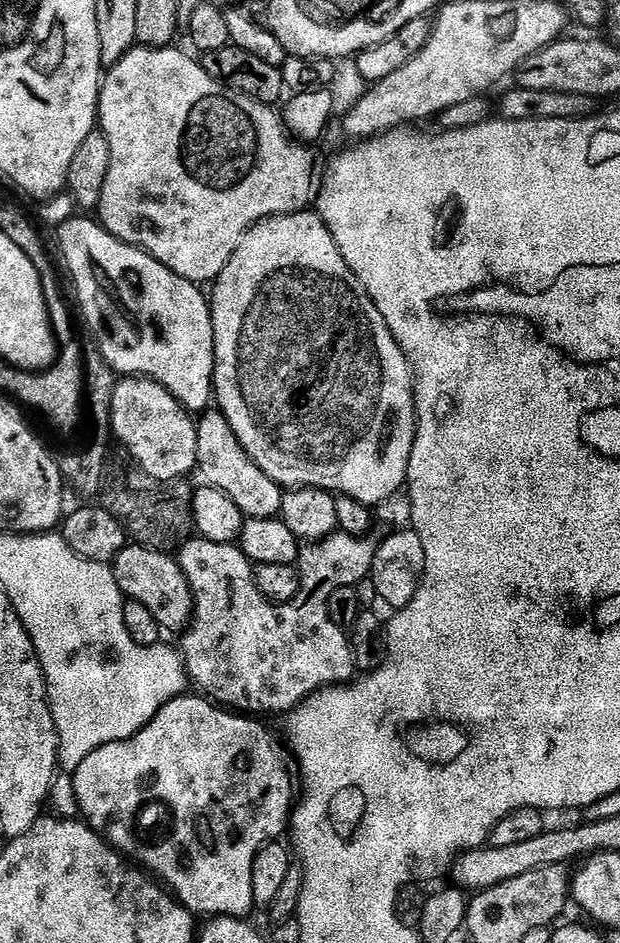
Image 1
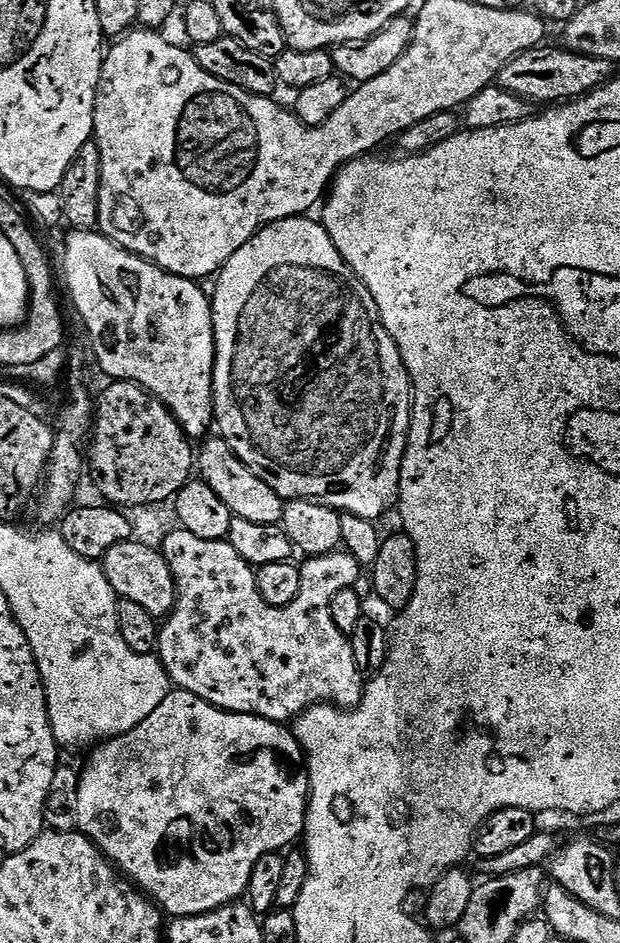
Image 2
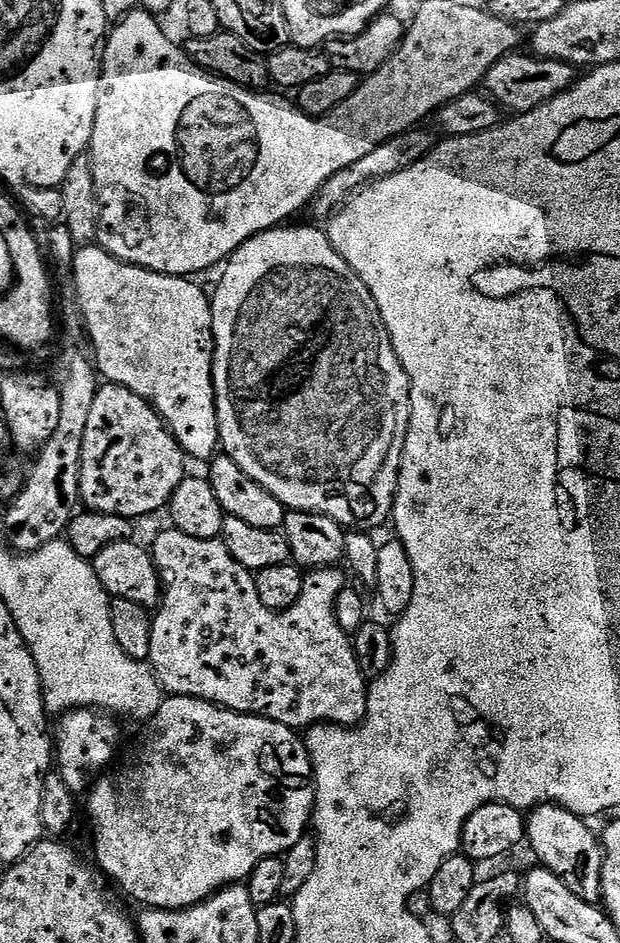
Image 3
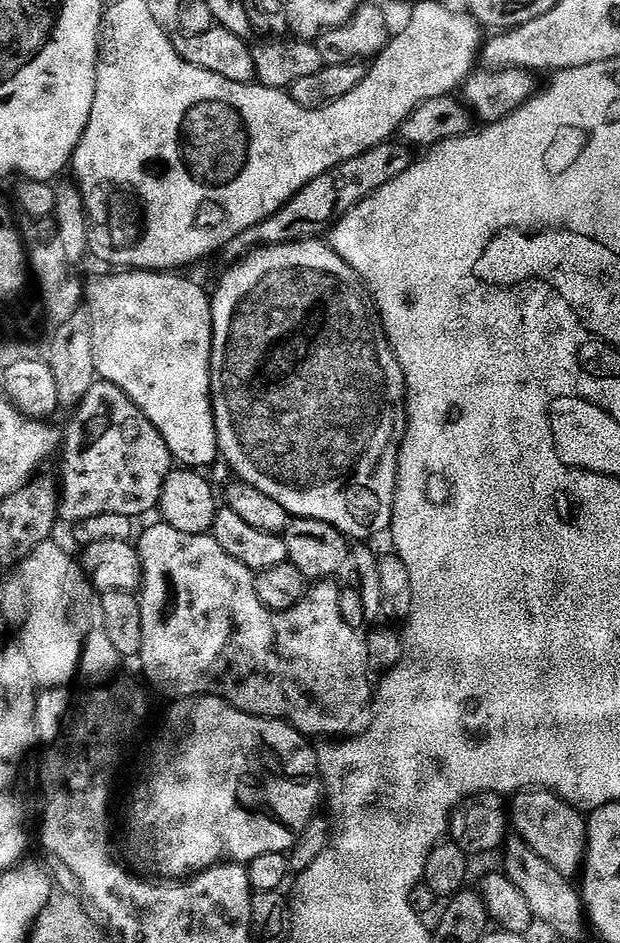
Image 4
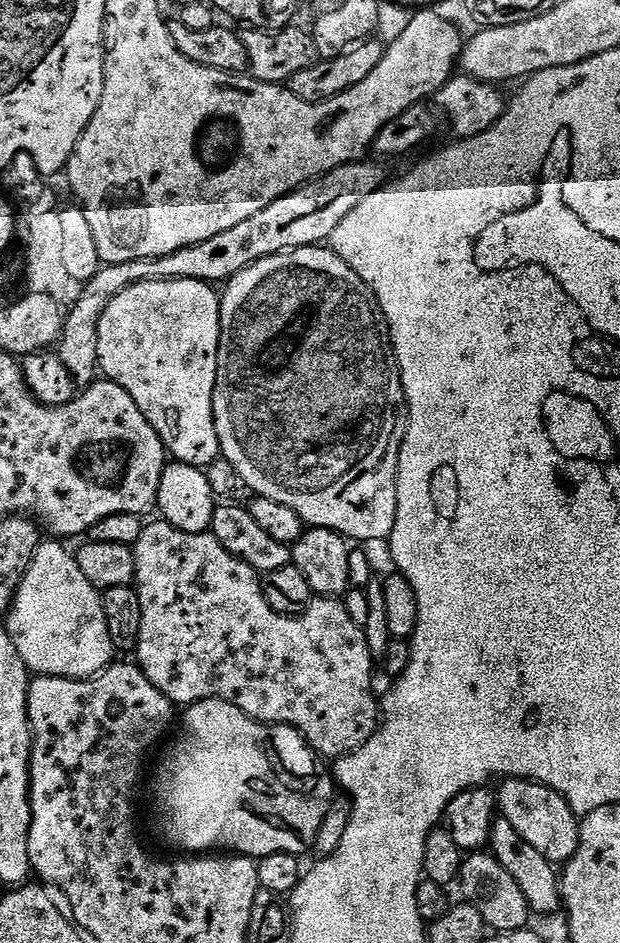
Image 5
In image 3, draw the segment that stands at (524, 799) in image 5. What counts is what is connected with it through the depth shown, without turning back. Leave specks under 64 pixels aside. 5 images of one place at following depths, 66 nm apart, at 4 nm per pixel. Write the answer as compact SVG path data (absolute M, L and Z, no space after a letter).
M541 804L529 811L526 816L525 835L527 843L532 843L532 852L539 863L548 868L574 894L583 900L599 901L602 896L602 870L604 869L604 849L599 835L587 828L585 821L570 810L558 804Z

